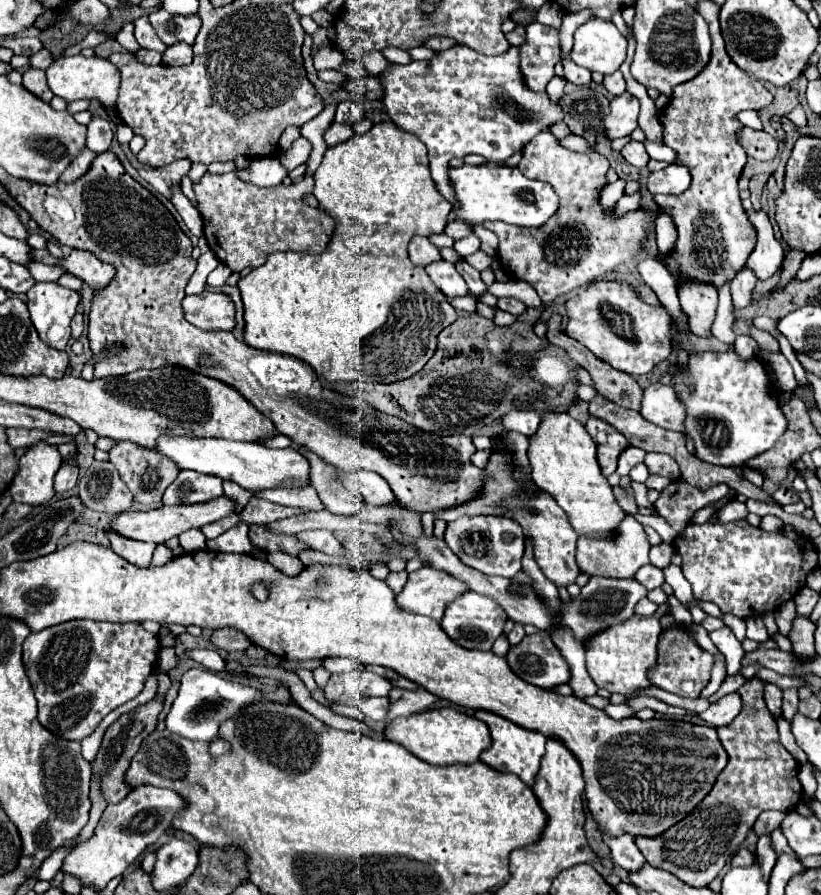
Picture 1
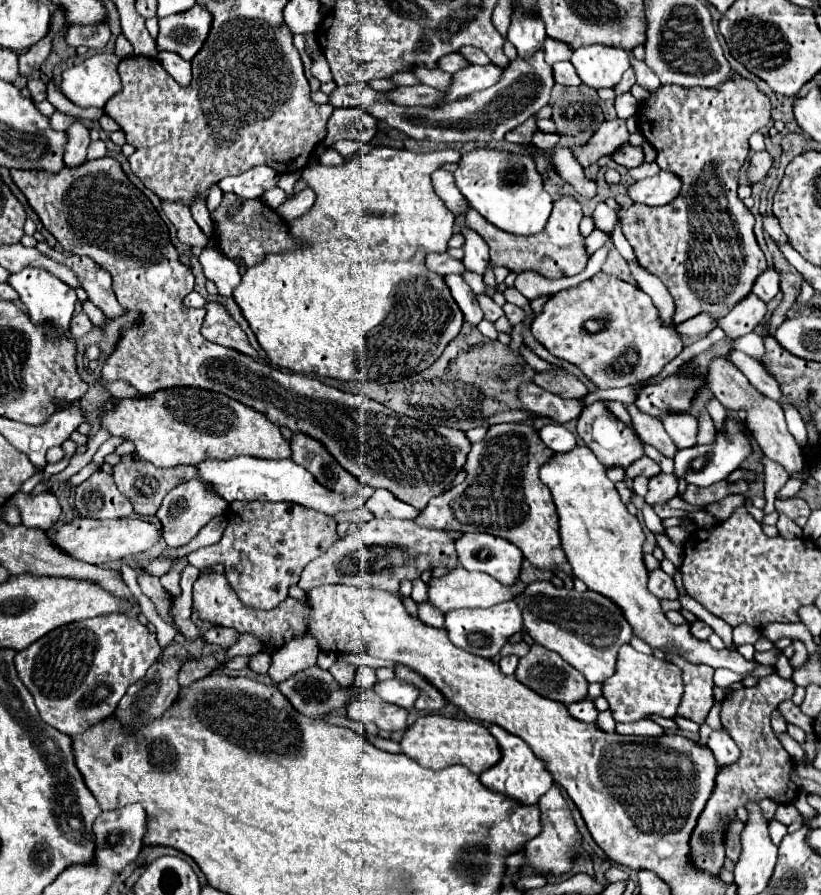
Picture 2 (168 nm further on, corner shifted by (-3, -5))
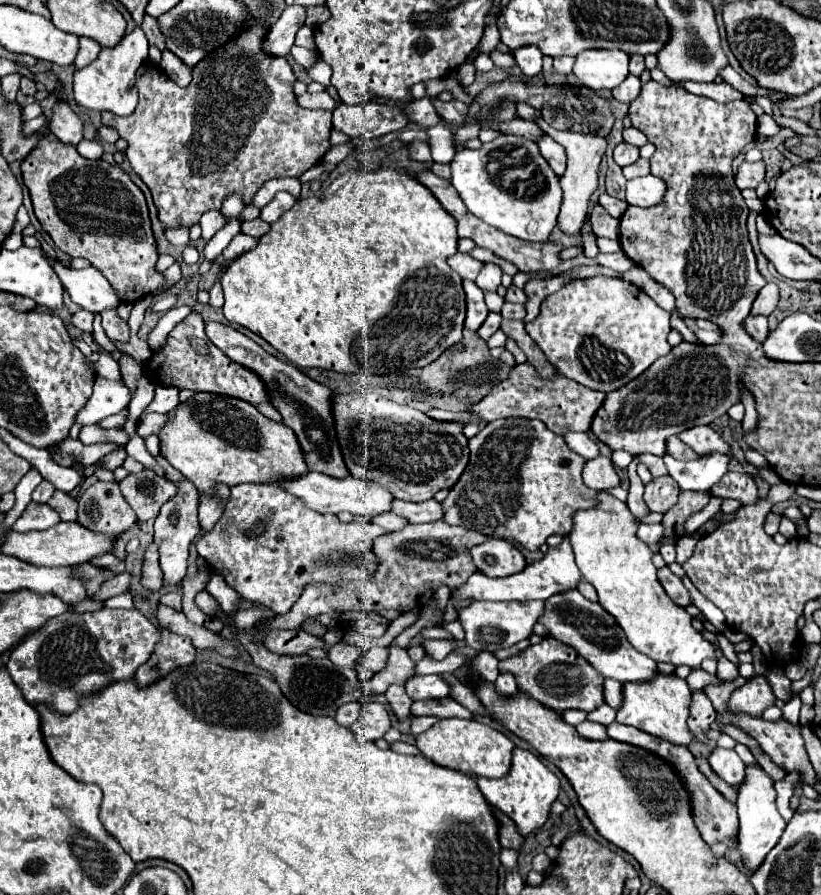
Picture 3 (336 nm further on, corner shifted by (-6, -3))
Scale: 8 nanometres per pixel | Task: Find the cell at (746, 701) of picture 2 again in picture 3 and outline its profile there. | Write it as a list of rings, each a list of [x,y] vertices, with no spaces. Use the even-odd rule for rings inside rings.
[[[763,675],[753,677],[729,697],[729,711],[733,715],[745,713],[751,717],[761,717],[761,713],[771,705],[775,705],[775,693]]]

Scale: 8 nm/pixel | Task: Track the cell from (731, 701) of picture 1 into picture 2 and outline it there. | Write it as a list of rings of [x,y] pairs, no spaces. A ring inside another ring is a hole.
[[[712,731],[710,739],[708,739],[708,749],[712,751],[718,767],[726,767],[738,761],[740,757],[740,749],[736,747],[736,743],[730,739],[728,731]]]

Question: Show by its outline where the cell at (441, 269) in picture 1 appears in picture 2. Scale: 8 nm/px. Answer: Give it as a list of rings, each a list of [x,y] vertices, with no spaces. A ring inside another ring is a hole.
[[[446,275],[444,277],[450,291],[454,293],[456,303],[460,305],[462,313],[464,313],[464,321],[468,321],[470,325],[478,325],[482,321],[482,309],[476,301],[476,295],[472,293],[472,289],[466,285],[466,281],[462,279],[462,275]]]

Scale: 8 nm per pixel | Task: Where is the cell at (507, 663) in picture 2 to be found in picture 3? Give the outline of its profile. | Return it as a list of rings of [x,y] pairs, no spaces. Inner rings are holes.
[[[499,673],[497,681],[495,681],[495,687],[501,695],[513,695],[517,691],[517,683],[513,679],[513,673]]]

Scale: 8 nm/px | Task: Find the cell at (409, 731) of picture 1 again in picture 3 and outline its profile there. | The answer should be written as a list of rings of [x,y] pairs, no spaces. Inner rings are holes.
[[[439,719],[431,729],[417,737],[419,751],[433,763],[463,773],[475,773],[481,777],[503,777],[511,767],[513,741],[501,731],[479,723],[475,719]]]

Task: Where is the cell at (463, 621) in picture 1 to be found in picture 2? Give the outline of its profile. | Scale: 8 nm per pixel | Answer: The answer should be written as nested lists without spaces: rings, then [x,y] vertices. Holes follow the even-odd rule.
[[[514,601],[500,603],[488,609],[456,609],[446,613],[446,631],[450,641],[474,655],[490,659],[500,653],[502,645],[518,631],[522,631],[522,611]]]

